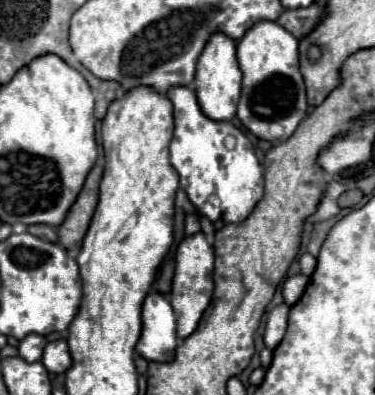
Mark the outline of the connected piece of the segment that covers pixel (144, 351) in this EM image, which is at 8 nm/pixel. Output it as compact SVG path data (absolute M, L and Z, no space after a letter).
M148 292L142 306L142 334L136 352L146 360L170 362L176 350L176 318L168 298L160 292Z

